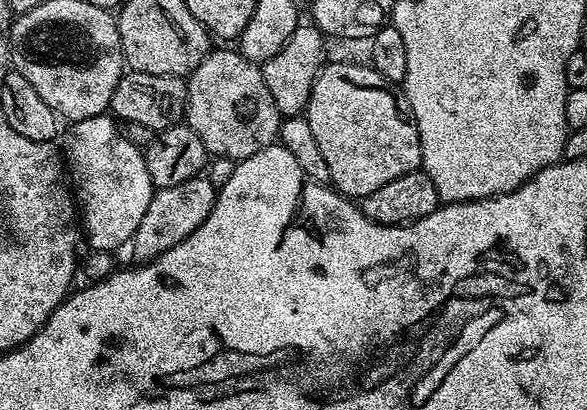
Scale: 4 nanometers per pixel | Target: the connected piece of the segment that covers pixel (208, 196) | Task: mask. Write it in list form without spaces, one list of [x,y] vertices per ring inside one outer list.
[[[200,175],[193,179],[185,179],[185,183],[177,183],[177,187],[165,187],[155,189],[151,195],[149,207],[145,207],[145,215],[141,219],[141,224],[137,226],[137,231],[129,242],[129,250],[136,258],[136,262],[154,261],[169,247],[177,247],[181,239],[185,239],[209,215],[209,211],[215,205],[215,195],[217,185],[210,180],[207,175]]]

